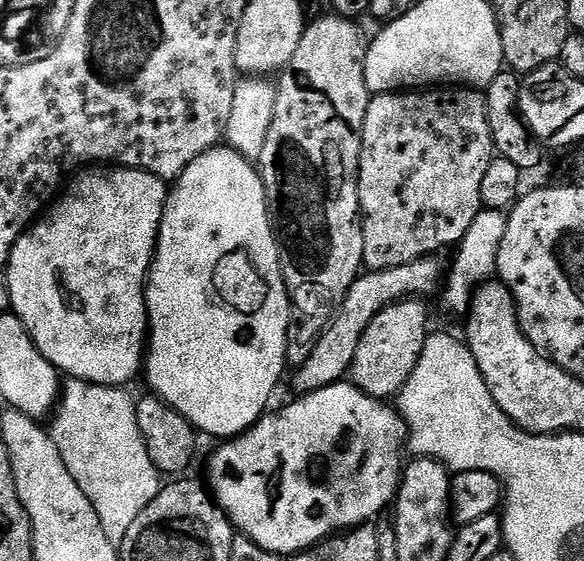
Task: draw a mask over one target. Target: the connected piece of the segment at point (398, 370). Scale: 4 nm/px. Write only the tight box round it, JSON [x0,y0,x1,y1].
[352,300,430,400]

